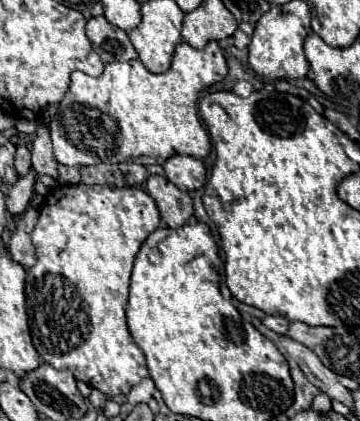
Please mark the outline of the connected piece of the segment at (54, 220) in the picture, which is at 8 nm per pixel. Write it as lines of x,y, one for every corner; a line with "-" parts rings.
61,185
45,199
31,233
37,249
37,265
27,271
25,295
33,345
45,363
55,369
69,369
77,381
85,381
109,397
127,395
131,387
149,375
145,355
127,329
125,307
135,255
159,223
161,217
155,201
137,187

